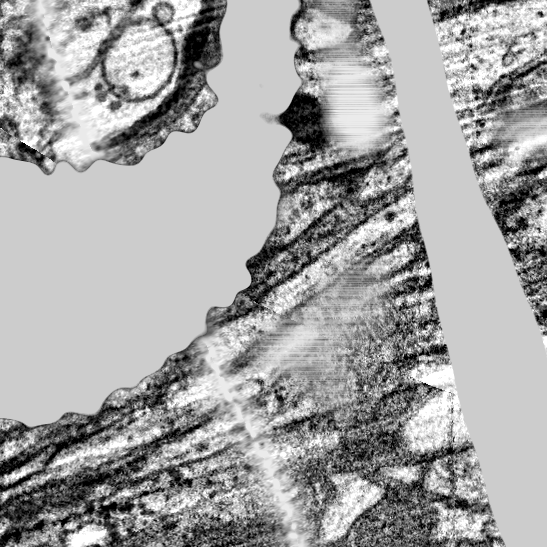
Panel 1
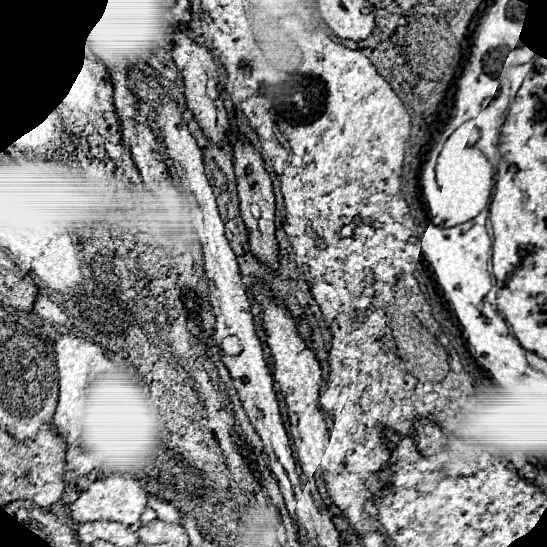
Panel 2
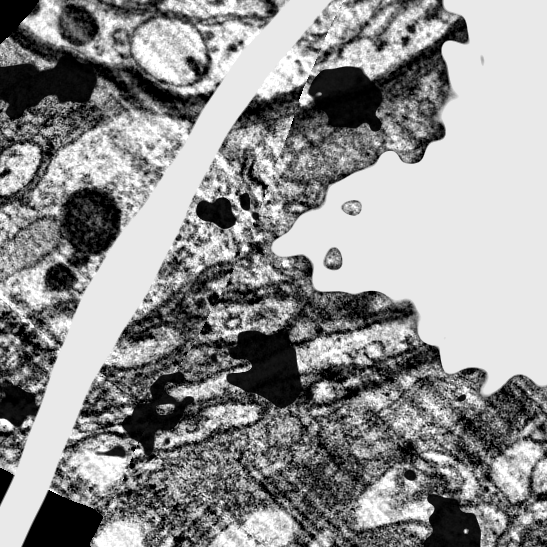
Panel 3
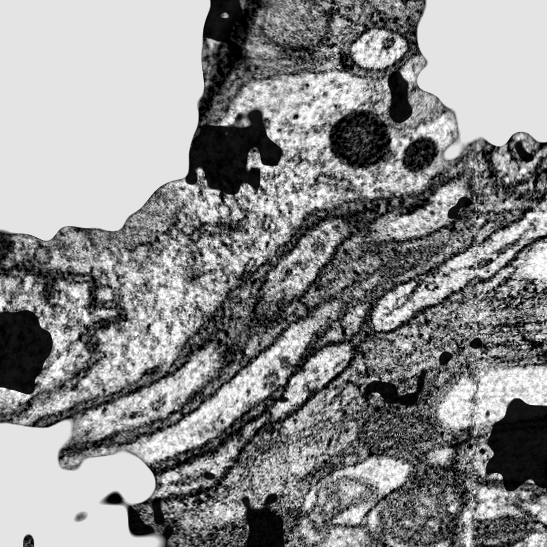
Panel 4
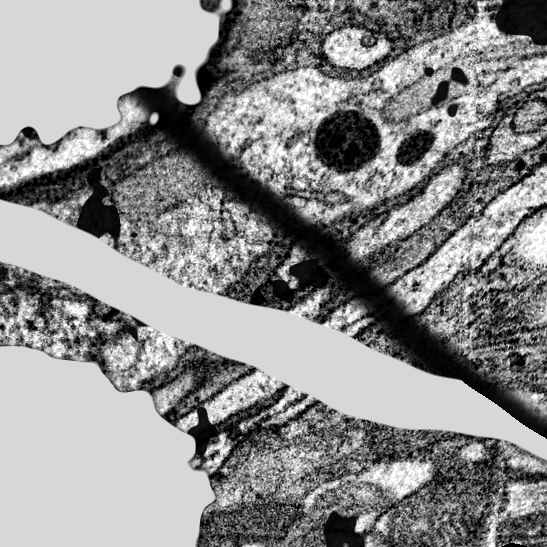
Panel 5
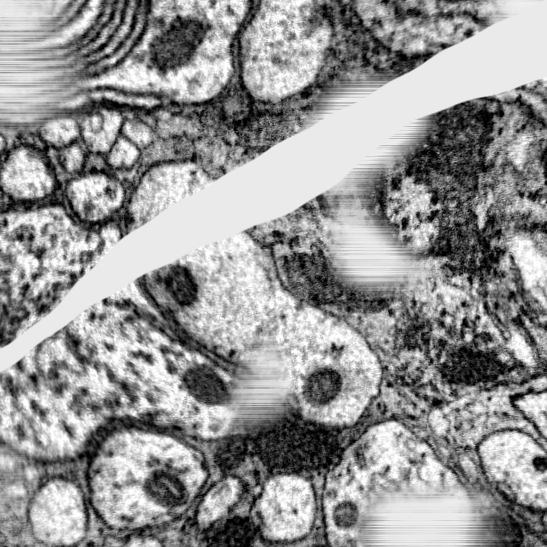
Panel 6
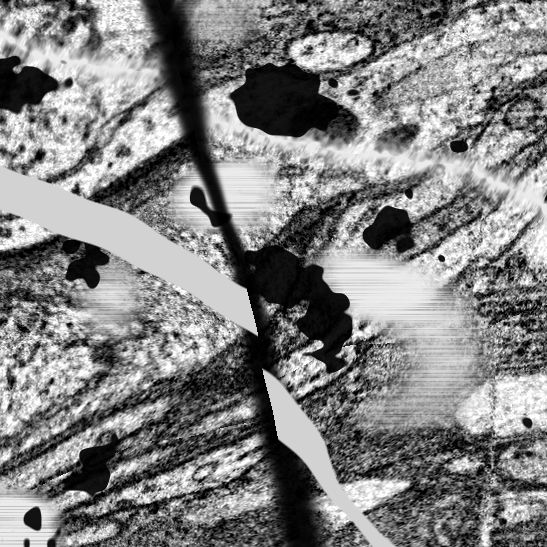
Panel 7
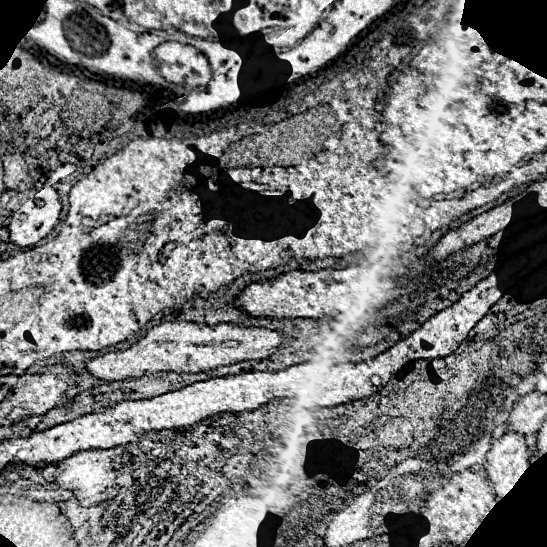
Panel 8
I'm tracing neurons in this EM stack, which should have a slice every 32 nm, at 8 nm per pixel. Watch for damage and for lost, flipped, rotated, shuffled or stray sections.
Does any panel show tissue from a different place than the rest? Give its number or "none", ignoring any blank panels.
6

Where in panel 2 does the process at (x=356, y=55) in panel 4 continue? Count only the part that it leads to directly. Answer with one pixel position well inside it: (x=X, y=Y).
(x=349, y=17)

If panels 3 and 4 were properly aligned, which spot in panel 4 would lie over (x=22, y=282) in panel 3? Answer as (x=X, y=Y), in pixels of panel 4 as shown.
(x=449, y=120)

